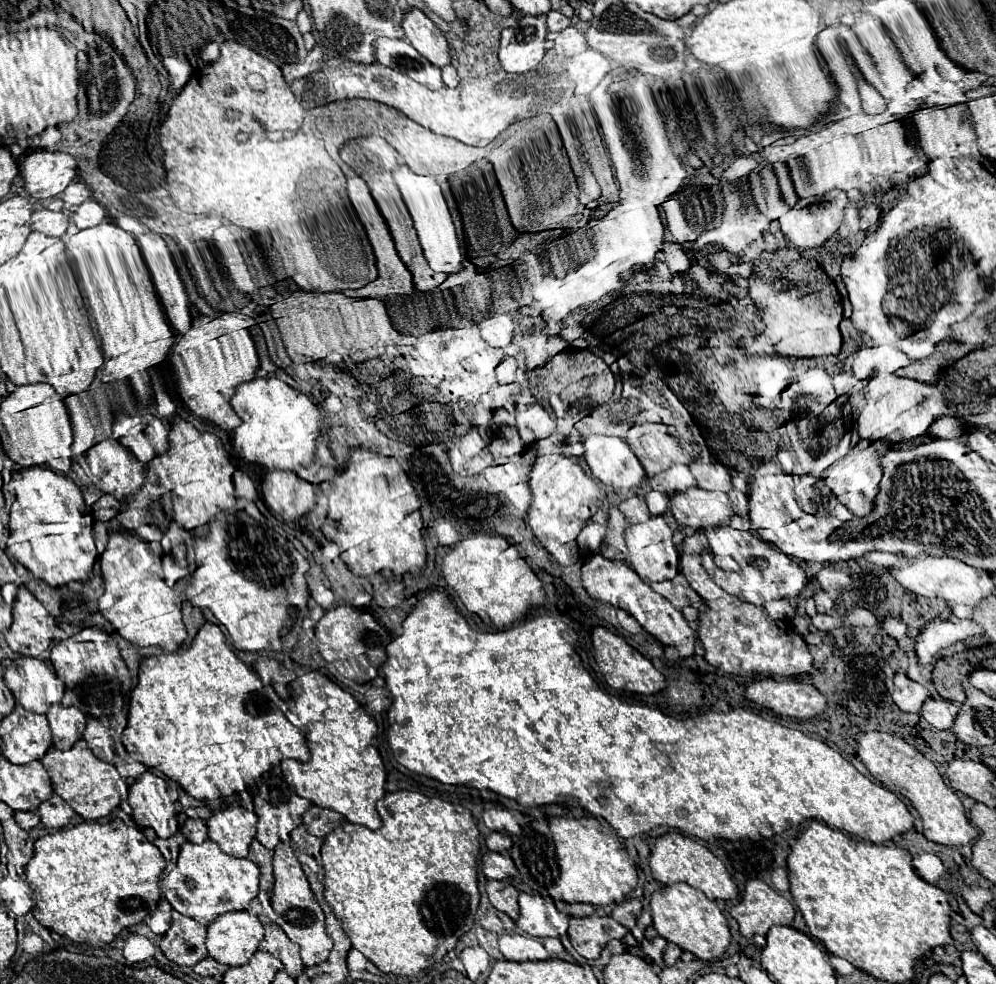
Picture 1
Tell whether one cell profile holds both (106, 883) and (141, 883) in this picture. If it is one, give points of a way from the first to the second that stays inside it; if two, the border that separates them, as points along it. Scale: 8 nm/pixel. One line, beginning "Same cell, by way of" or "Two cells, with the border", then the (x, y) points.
Same cell, by way of (115, 878), (134, 887), (141, 885)

